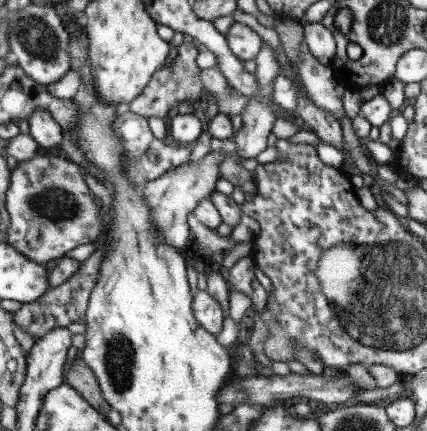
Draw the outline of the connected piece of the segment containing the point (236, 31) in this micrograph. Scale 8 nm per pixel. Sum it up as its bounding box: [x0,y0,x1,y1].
[226,22,264,60]

